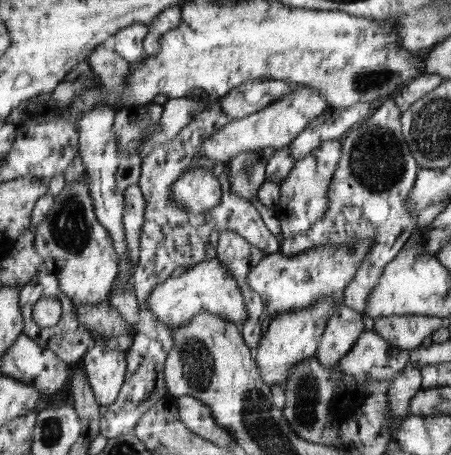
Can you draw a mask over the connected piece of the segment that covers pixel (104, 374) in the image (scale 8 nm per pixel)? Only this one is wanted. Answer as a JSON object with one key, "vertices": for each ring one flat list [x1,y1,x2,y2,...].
{"vertices":[[94,336,92,346,80,364,99,406,109,407,116,403,125,383,127,354,118,350,104,350,102,336]]}

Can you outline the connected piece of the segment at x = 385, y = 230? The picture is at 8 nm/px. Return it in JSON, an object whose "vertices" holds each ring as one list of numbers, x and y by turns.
{"vertices":[[394,97,387,98,372,116,344,136,342,140,343,154,339,159,330,186,330,207,326,215,318,220,310,231,301,234,300,238,284,239,281,245,282,254,296,256,309,250,309,248,317,248,321,244,343,244,343,242,351,240,353,236,357,236,357,238,374,238,375,245,373,249,361,260,357,274,353,276,353,279,342,292,343,304,354,309,354,312,359,312,362,316,367,308,367,300,369,300,375,284,381,278,382,271,396,255,400,254,401,248,416,229,418,214,411,214,407,210,406,204,409,199,409,192,413,190,413,184,417,180,420,166,417,164,417,159,413,156,409,146,406,145,405,137,402,136,401,111]]}

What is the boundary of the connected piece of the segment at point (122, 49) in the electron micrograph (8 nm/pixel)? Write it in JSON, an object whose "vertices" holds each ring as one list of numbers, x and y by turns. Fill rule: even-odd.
{"vertices":[[140,22,121,28,114,35,114,51,120,56,125,57,132,66,138,64,141,60,145,60,147,55,143,47,143,40,148,31,149,25]]}

